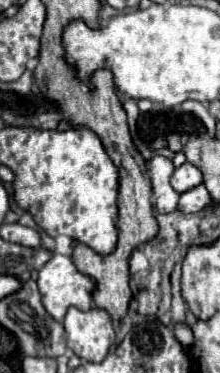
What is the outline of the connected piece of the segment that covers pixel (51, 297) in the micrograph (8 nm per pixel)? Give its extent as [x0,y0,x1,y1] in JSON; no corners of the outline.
[39,253,95,321]

